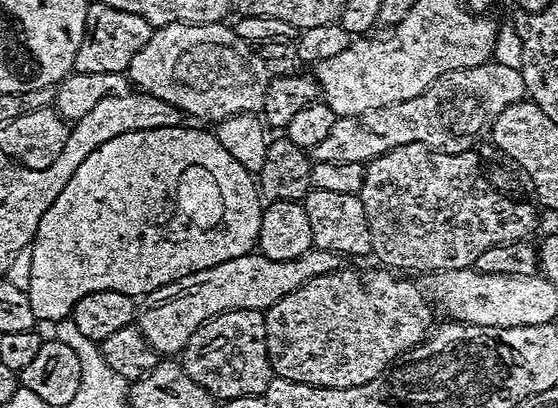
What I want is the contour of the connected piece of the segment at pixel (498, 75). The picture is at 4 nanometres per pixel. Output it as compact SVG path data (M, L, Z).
M489 62L469 68L450 70L446 74L442 74L442 78L438 78L426 90L422 90L422 94L418 94L401 104L366 110L366 114L337 116L330 134L326 134L326 138L322 138L322 142L318 142L310 150L313 161L358 162L365 165L375 156L386 154L386 150L394 150L394 146L406 146L414 143L425 144L446 154L473 151L477 147L476 143L479 142L480 135L483 132L485 135L491 129L494 118L498 118L498 114L502 114L502 110L506 106L512 106L514 102L523 100L526 96L524 79L519 67L515 63L496 63Z

